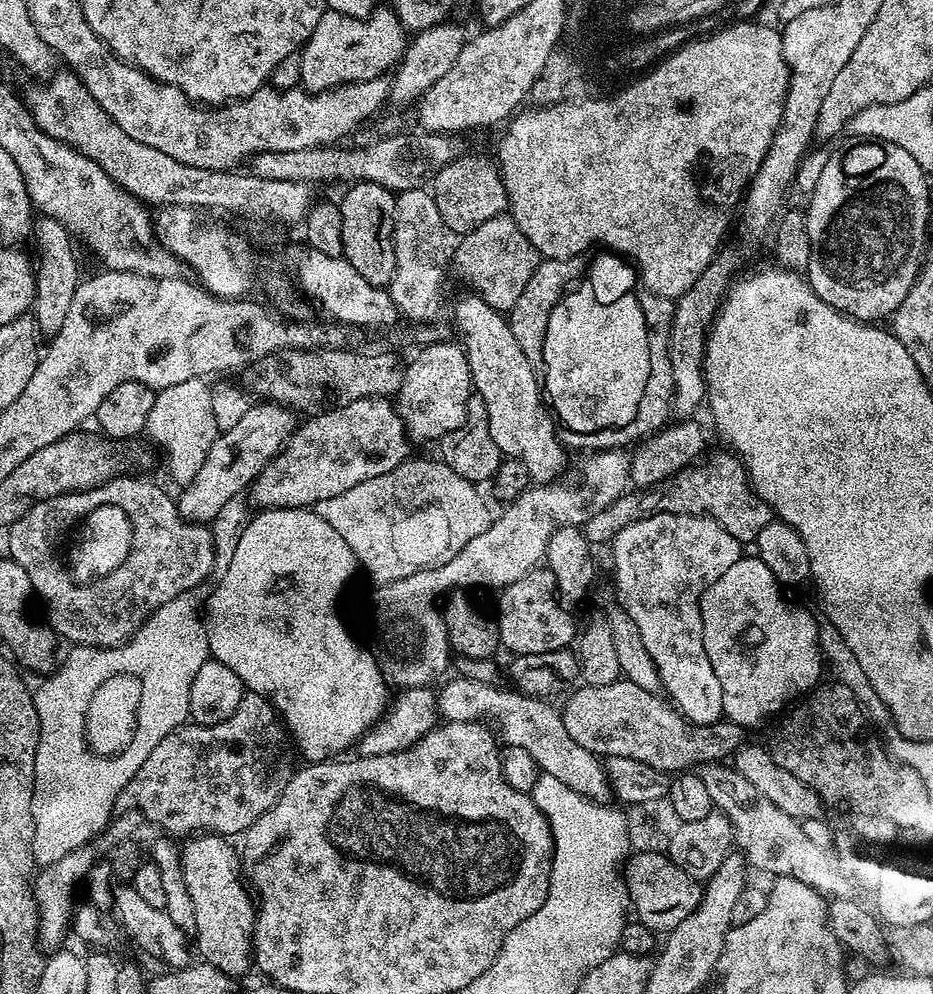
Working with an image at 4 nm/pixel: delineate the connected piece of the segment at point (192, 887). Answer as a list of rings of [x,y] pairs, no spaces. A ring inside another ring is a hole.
[[[196,834],[183,842],[185,844],[179,849],[180,862],[186,890],[190,890],[194,902],[194,948],[199,959],[233,978],[244,976],[248,971],[251,973],[254,968],[252,932],[256,929],[256,908],[249,889],[246,884],[244,889],[240,881],[241,853],[237,849],[235,852],[223,835]]]

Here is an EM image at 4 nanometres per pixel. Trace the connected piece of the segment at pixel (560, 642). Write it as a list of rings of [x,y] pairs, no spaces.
[[[537,566],[531,568],[529,572],[525,574],[522,578],[518,578],[518,582],[514,582],[513,584],[509,584],[507,588],[503,589],[499,593],[500,596],[500,612],[498,611],[498,623],[500,625],[500,643],[503,645],[505,649],[509,648],[509,653],[515,654],[517,656],[521,656],[522,654],[546,654],[547,652],[554,652],[559,648],[568,648],[569,645],[577,639],[578,636],[578,628],[575,628],[572,625],[572,616],[567,612],[569,609],[565,607],[562,603],[557,590],[556,590],[556,579],[554,578],[554,574],[552,571],[546,566]]]

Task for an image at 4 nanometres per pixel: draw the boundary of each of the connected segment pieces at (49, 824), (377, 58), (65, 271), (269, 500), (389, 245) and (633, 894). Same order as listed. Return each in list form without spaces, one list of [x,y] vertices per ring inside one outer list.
[[[185,594],[166,602],[149,616],[148,621],[136,631],[136,635],[126,644],[118,648],[86,648],[76,646],[71,649],[68,657],[63,657],[62,667],[53,671],[51,675],[40,685],[35,685],[32,697],[34,706],[38,710],[38,722],[40,723],[40,741],[38,742],[38,754],[34,758],[34,774],[36,785],[34,786],[34,798],[32,799],[32,813],[34,814],[34,858],[37,865],[43,866],[58,862],[58,858],[66,858],[74,850],[83,848],[93,843],[92,839],[99,837],[113,819],[112,807],[119,792],[132,778],[147,756],[167,735],[175,732],[189,719],[188,695],[195,680],[195,675],[202,670],[204,663],[209,660],[208,631],[204,629],[204,620],[196,613],[196,604],[191,595]]]
[[[377,7],[366,20],[325,11],[300,52],[301,85],[310,92],[325,92],[327,88],[369,79],[370,72],[364,68],[377,68],[377,73],[387,73],[387,68],[392,70],[399,65],[405,47],[406,29],[391,7]]]
[[[39,215],[33,221],[32,238],[36,240],[39,254],[36,257],[36,297],[32,315],[36,319],[37,331],[43,337],[51,338],[65,325],[67,311],[70,310],[82,274],[78,272],[73,237],[62,223],[52,217]]]
[[[370,395],[361,400],[349,399],[344,405],[341,412],[324,410],[318,416],[305,419],[296,428],[288,443],[250,485],[251,503],[256,503],[257,509],[311,509],[326,498],[338,498],[338,494],[346,494],[346,490],[354,490],[354,486],[370,478],[378,478],[378,474],[390,474],[390,470],[401,467],[407,461],[404,459],[408,456],[410,445],[408,429],[404,427],[404,420],[391,399]]]
[[[353,183],[347,190],[349,192],[338,200],[342,214],[343,258],[374,287],[387,289],[395,272],[393,221],[397,197],[390,189],[369,183]]]
[[[648,850],[637,851],[640,852],[637,856],[629,855],[622,868],[624,884],[628,888],[628,902],[634,916],[636,912],[635,919],[639,923],[657,934],[667,934],[674,926],[678,926],[678,922],[690,918],[700,901],[702,884],[690,878],[686,870],[678,870],[678,866],[674,866],[674,862],[663,851],[644,851]]]

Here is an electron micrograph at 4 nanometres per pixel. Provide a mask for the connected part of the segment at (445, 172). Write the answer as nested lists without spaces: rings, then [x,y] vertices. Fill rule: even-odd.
[[[465,154],[439,169],[436,181],[430,185],[430,192],[436,199],[442,222],[452,234],[463,234],[478,230],[482,222],[503,216],[509,211],[508,195],[499,167],[491,155],[471,156]]]

